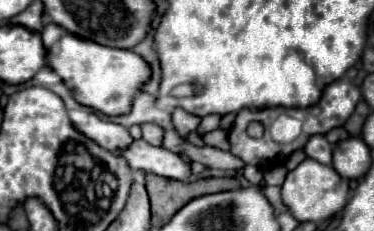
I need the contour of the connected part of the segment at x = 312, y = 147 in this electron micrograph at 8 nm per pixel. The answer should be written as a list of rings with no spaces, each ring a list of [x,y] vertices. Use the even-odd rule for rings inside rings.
[[[311,136],[309,142],[303,146],[307,158],[317,160],[321,164],[331,164],[331,150],[333,146],[325,140],[325,136]]]

